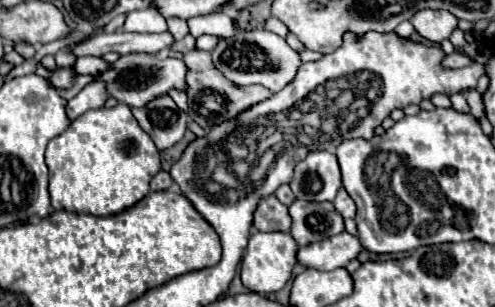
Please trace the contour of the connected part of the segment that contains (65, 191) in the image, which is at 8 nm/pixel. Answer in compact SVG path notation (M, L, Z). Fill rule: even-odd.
M127 104L89 110L47 144L49 194L55 210L111 216L147 196L151 178L161 170L159 150L139 126Z

